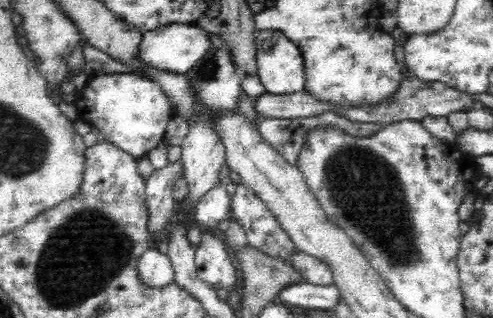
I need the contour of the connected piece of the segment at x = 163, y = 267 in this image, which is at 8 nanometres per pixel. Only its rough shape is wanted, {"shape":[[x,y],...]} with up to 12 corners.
{"shape":[[149,249],[137,260],[140,280],[150,288],[173,282],[168,255]]}

